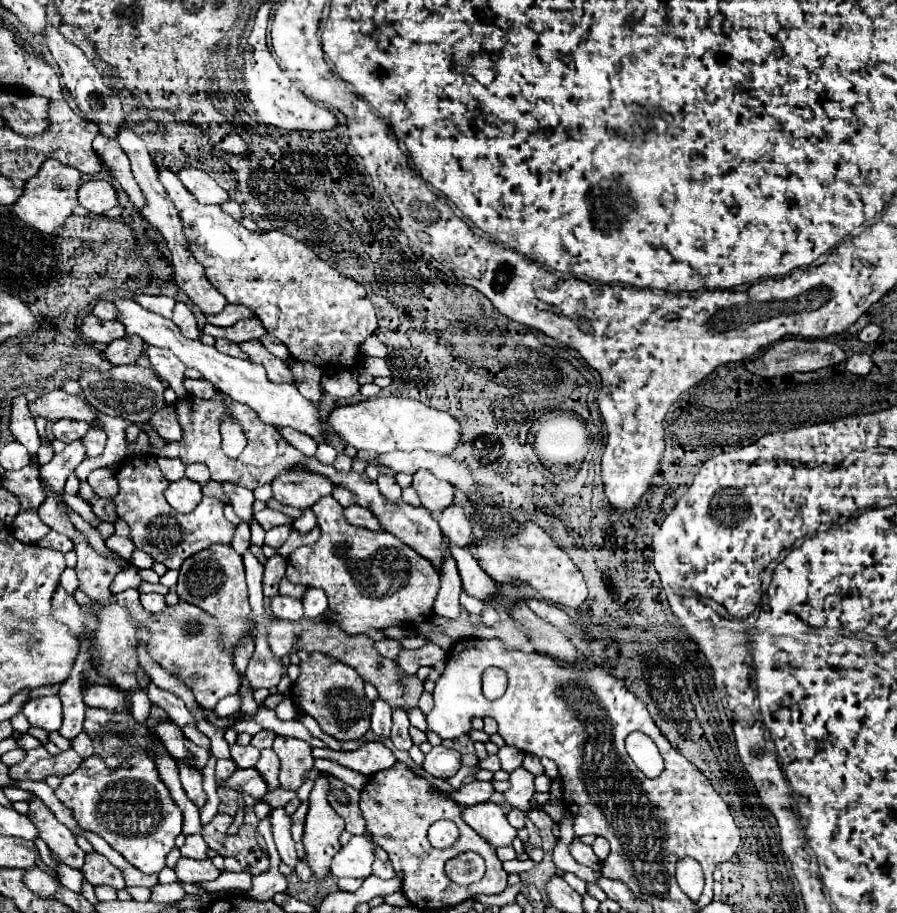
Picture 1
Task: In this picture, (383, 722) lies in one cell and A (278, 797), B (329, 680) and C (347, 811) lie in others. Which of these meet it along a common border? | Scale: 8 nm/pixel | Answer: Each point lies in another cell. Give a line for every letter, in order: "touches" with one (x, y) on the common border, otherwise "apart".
A: apart
B: touches (370, 714)
C: apart

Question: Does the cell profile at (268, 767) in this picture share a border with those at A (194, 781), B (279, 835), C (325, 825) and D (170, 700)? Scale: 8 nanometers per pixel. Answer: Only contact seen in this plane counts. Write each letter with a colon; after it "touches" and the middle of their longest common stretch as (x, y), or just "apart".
A: apart
B: apart
C: apart
D: apart

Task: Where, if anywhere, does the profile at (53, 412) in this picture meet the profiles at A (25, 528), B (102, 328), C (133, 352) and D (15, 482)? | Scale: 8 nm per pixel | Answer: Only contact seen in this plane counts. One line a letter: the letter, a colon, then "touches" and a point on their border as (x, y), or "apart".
A: apart
B: apart
C: apart
D: apart

